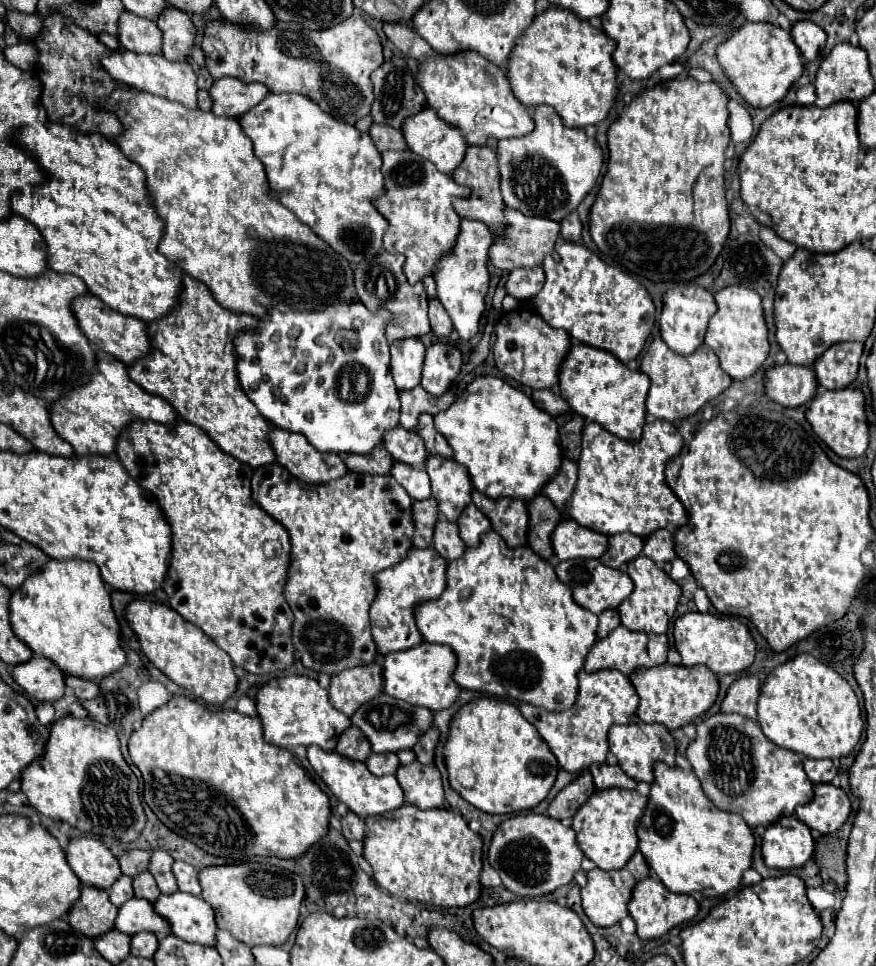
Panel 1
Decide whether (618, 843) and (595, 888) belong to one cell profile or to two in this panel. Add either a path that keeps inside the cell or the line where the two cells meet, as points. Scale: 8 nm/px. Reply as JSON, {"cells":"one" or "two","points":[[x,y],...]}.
{"cells":"two","points":[[598,868],[608,871],[622,868],[626,865],[627,860],[630,860],[630,857],[639,850]]}

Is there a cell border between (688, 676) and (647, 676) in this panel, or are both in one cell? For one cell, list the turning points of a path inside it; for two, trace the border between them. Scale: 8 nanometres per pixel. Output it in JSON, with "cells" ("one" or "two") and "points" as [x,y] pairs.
{"cells":"one","points":[[684,687],[666,679]]}

